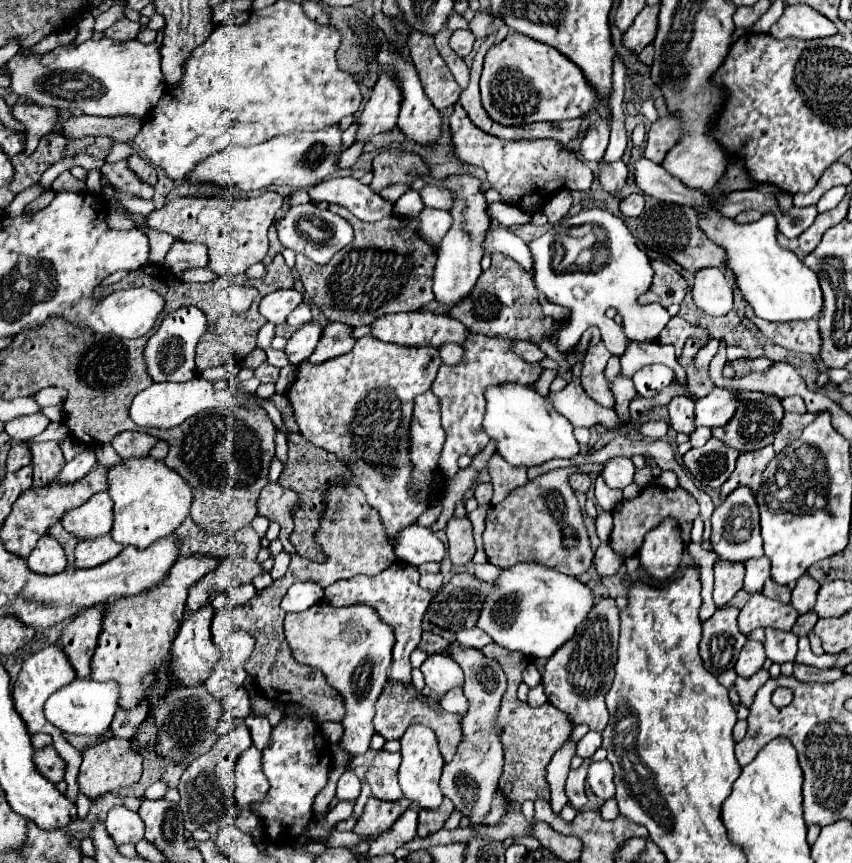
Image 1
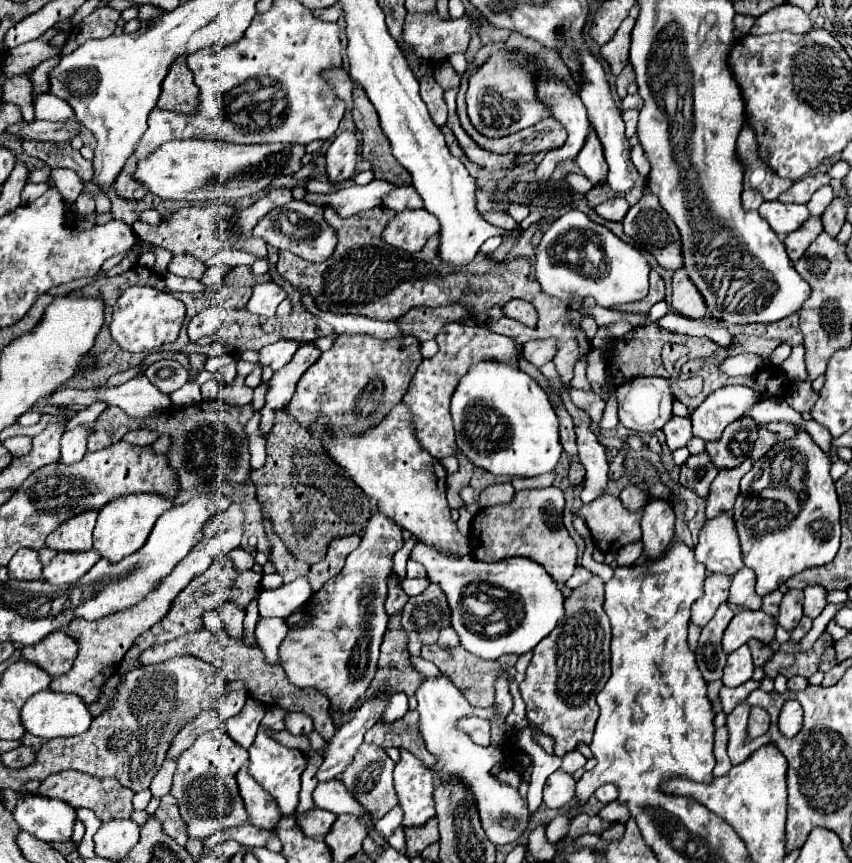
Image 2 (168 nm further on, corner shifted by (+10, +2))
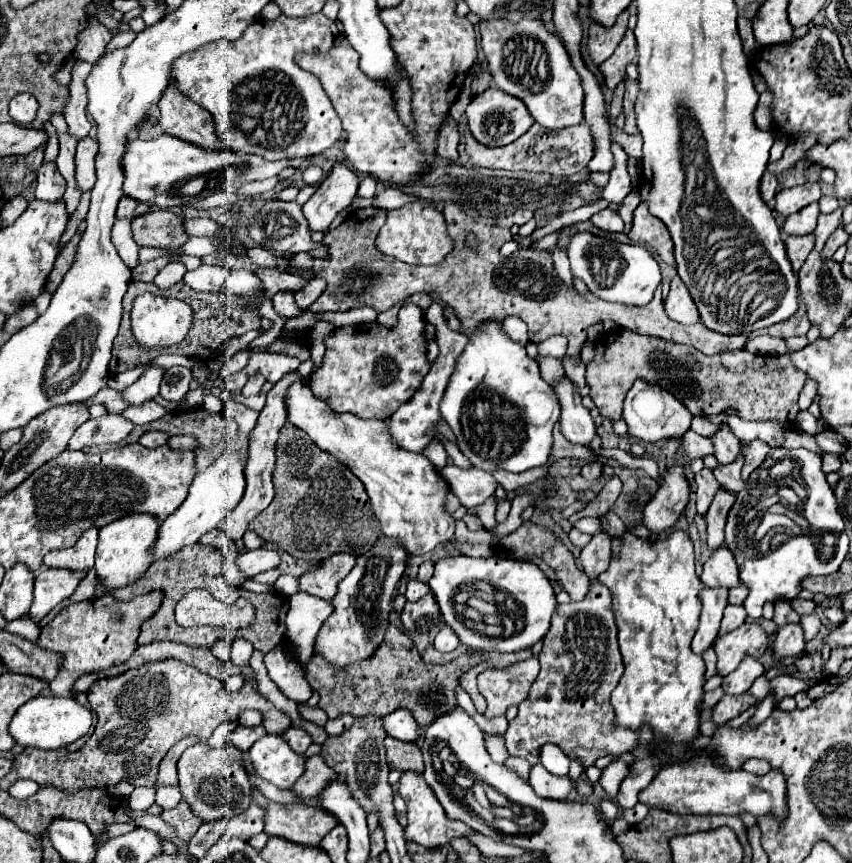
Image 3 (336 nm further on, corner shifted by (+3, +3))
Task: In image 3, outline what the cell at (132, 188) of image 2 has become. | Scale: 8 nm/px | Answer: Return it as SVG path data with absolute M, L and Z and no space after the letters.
M123 195L121 201L119 201L119 207L117 207L117 217L119 217L119 219L123 219L123 217L133 219L133 217L137 217L137 215L141 215L141 213L147 213L149 209L151 209L149 203L141 203L141 201L137 201L137 199L131 199L131 197Z

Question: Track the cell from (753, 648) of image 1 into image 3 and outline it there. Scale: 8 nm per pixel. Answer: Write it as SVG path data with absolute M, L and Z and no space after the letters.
M745 655L745 659L739 663L739 667L733 673L729 673L729 675L723 677L723 689L725 689L725 693L729 693L729 695L741 695L741 693L745 693L753 685L753 681L759 675L763 675L763 671L765 669L763 669L763 665L759 663L757 657Z

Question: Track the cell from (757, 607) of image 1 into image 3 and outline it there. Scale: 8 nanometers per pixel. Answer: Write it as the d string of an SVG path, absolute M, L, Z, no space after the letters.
M745 621L741 627L715 641L717 673L729 675L733 669L737 669L747 653L753 657L761 657L767 647L769 635L765 633L765 629L757 621Z

